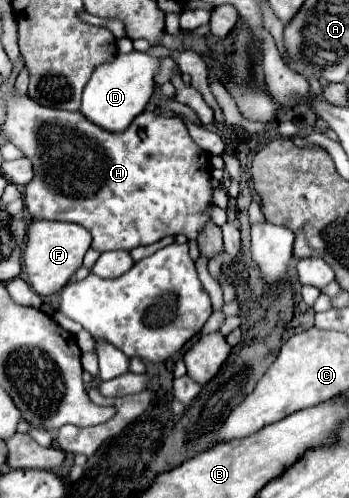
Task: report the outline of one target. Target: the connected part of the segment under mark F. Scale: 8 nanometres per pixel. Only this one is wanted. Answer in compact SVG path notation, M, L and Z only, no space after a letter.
M32 221L28 227L24 267L34 291L38 295L52 295L60 291L82 267L82 257L90 249L90 241L92 237L82 225L58 221Z

